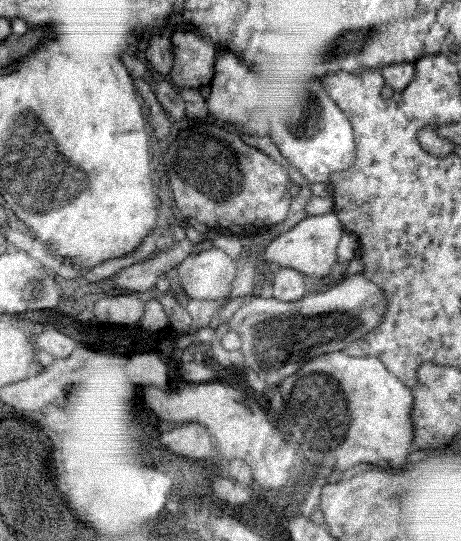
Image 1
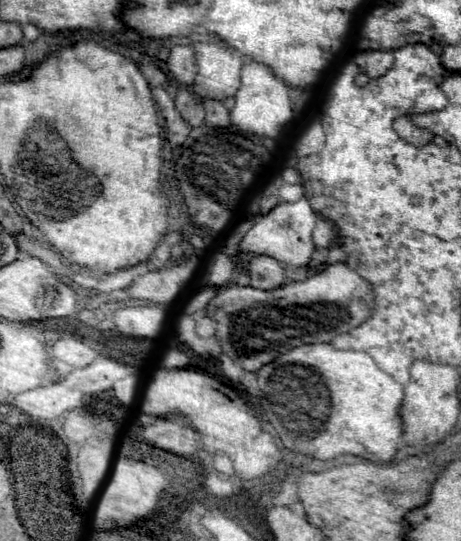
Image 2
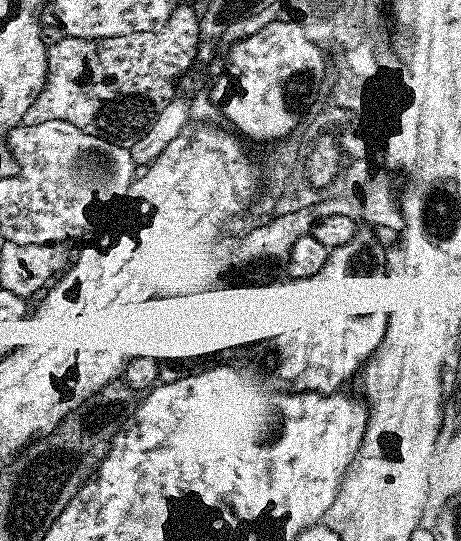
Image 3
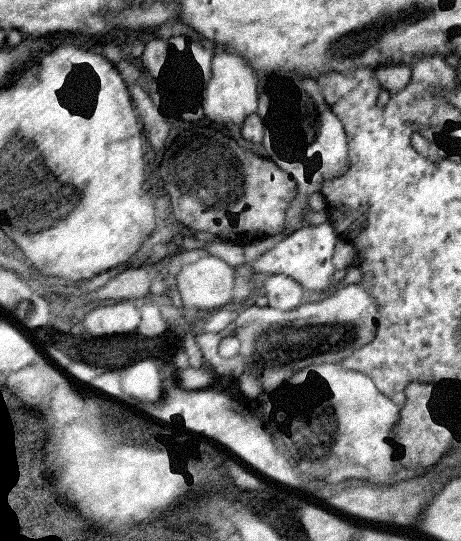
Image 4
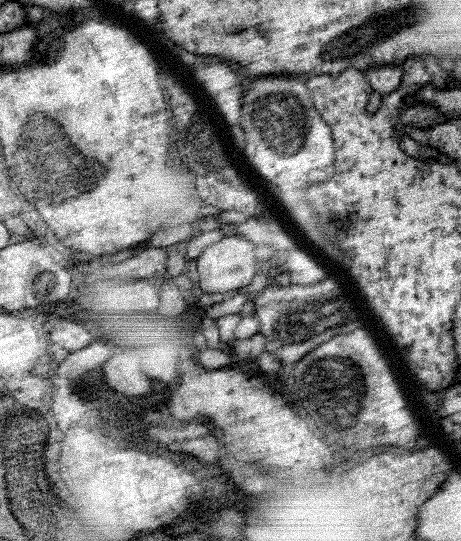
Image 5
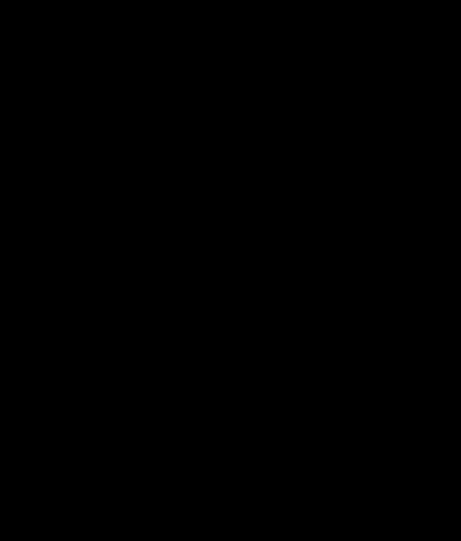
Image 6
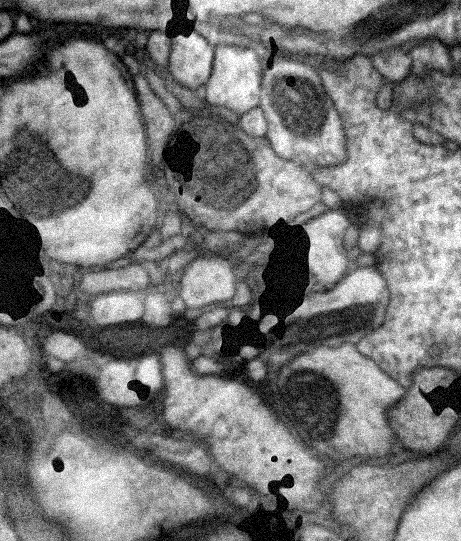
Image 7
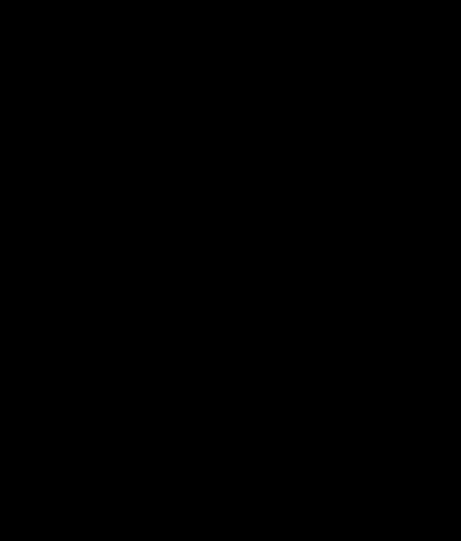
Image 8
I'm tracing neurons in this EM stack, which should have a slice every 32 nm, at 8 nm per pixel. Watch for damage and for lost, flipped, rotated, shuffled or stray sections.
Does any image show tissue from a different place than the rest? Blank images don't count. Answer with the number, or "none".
3

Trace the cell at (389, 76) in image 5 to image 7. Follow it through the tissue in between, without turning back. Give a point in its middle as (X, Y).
(394, 65)

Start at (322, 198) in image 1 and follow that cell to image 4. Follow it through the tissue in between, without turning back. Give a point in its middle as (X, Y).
(315, 219)

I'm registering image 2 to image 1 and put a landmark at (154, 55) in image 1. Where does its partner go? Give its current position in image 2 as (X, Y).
(176, 66)

